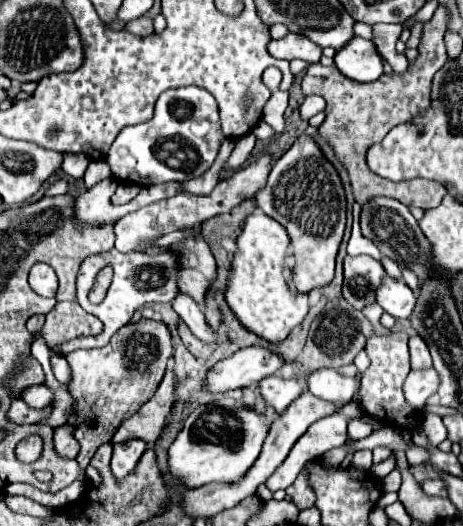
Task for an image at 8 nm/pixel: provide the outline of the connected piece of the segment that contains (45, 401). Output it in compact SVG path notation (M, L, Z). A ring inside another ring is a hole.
M32 385L22 391L20 399L32 409L44 409L54 403L54 397L56 397L56 393L52 389L48 389L46 385Z

